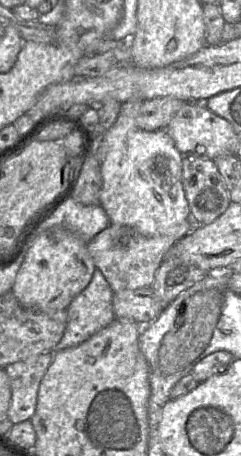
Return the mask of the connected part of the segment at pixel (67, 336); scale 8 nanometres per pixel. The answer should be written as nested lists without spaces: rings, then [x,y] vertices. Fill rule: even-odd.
[[[95,268],[90,283],[66,308],[66,328],[54,352],[81,344],[117,319],[112,300],[113,291],[108,281]]]

